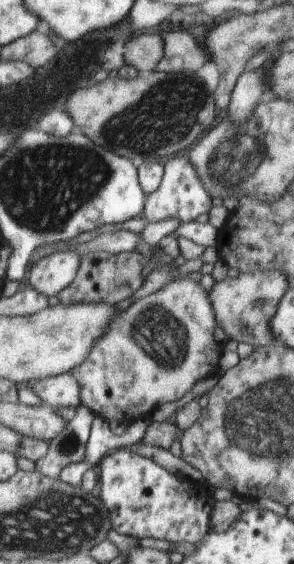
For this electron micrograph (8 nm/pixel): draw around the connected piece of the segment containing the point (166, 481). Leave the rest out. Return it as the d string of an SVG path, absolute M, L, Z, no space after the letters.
M117 448L106 454L100 460L100 500L110 512L110 524L118 534L126 534L134 538L152 537L166 540L172 544L188 542L197 543L211 529L211 512L208 494L199 491L199 485L194 485L187 479L178 478L166 471L151 459L140 456L135 449Z

